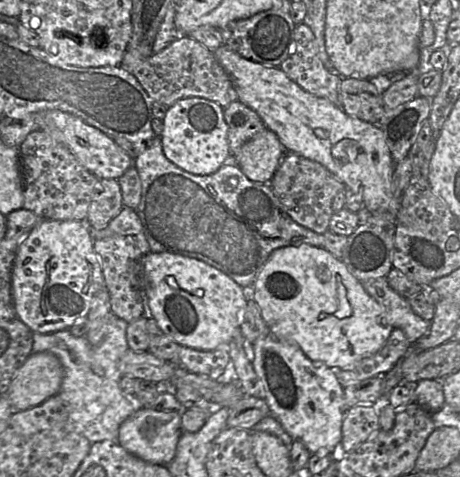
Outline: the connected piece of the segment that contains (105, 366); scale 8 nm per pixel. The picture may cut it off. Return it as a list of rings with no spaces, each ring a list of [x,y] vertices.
[[[113,315],[106,335],[98,346],[91,345],[85,336],[74,336],[69,330],[33,333],[32,353],[50,352],[60,360],[64,377],[58,395],[68,402],[68,413],[74,429],[92,444],[117,442],[121,424],[140,408],[136,396],[124,394],[120,387],[123,377],[120,362],[129,350],[126,335],[128,325],[128,322]]]

